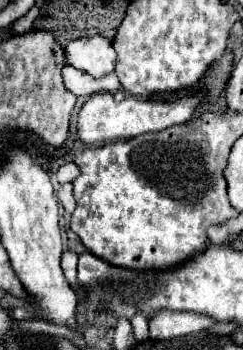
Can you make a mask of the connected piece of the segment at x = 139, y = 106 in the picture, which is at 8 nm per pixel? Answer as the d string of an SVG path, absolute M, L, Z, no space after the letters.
M104 91L104 93L94 93L88 97L88 101L82 105L80 113L78 113L78 139L90 147L90 145L102 145L108 141L126 141L132 137L138 137L142 133L154 133L154 131L164 131L168 127L174 125L182 125L186 123L194 109L200 105L202 97L194 95L194 97L186 97L186 99L178 99L172 103L158 103L158 101L144 101L144 99L134 99L134 97L126 97L124 101L116 103L114 95Z

